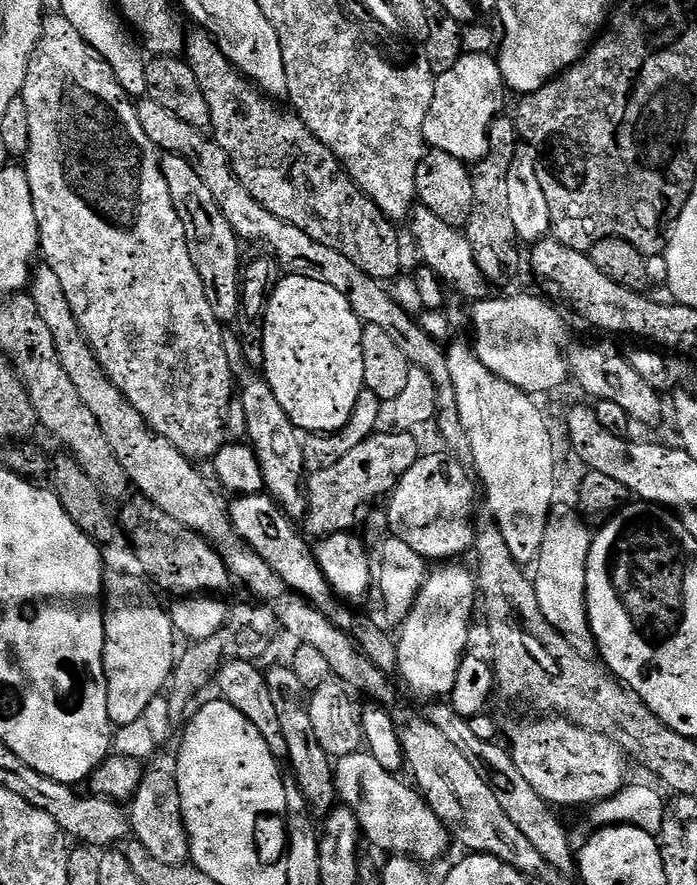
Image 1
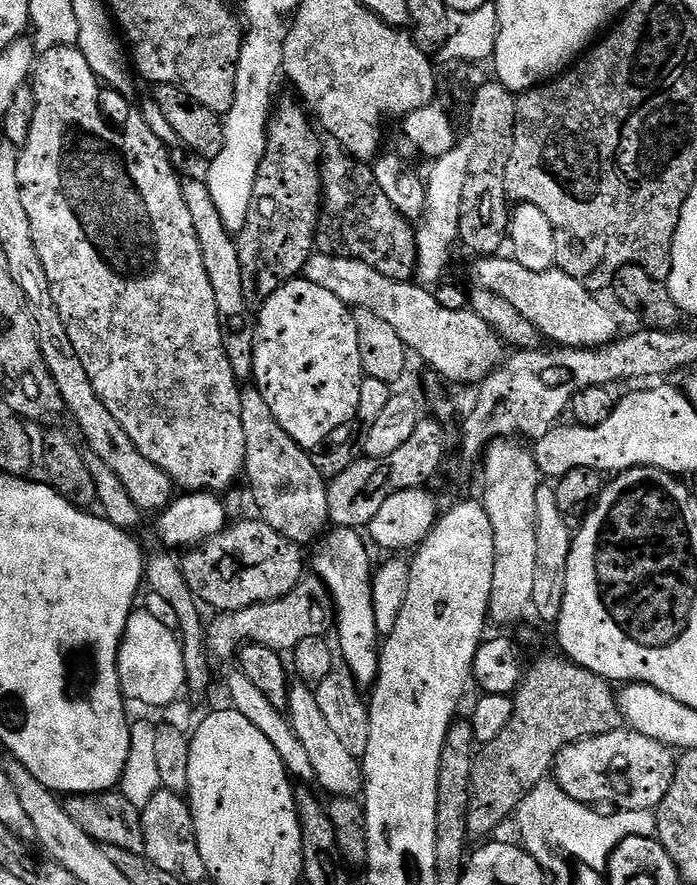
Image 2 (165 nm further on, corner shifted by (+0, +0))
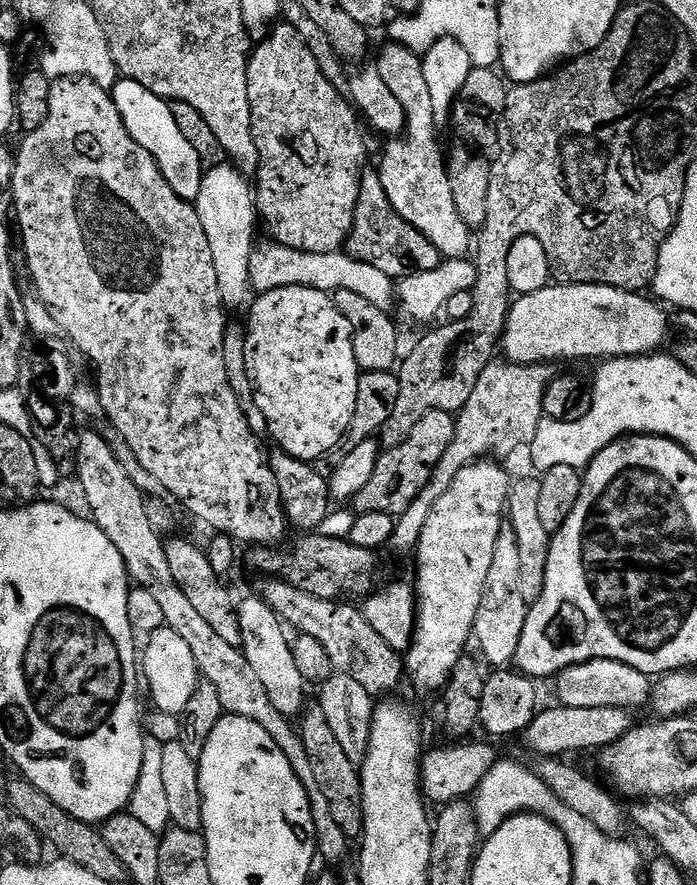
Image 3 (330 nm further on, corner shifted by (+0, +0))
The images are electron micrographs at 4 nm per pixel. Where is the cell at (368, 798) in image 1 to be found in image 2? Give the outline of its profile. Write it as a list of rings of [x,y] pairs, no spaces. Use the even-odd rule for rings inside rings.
[[[296,682],[289,687],[286,714],[294,734],[298,734],[298,742],[306,746],[306,754],[314,766],[315,783],[332,792],[330,794],[333,797],[359,793],[364,782],[361,761],[354,754],[350,754],[350,750],[346,750],[345,744],[335,736],[334,730],[330,730],[326,718],[322,718],[322,709],[318,706],[315,691],[309,685]]]

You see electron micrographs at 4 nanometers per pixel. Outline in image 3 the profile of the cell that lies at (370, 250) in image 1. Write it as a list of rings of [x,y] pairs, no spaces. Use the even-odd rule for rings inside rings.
[[[376,170],[365,171],[364,177],[360,179],[360,197],[354,210],[354,226],[348,235],[346,251],[350,258],[375,266],[396,282],[405,276],[426,274],[426,270],[434,270],[442,263],[440,251],[434,242],[414,230],[414,226],[410,226],[410,222],[398,214],[387,190],[382,186],[380,173]]]

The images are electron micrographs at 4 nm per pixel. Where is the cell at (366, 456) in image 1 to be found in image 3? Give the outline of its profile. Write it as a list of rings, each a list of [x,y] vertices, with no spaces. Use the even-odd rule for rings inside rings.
[[[434,410],[410,430],[406,442],[397,448],[387,449],[377,462],[373,478],[366,484],[354,499],[354,504],[360,507],[361,513],[387,512],[393,517],[403,515],[404,511],[422,493],[423,487],[430,482],[435,467],[446,453],[446,448],[454,440],[457,417],[450,412]]]

